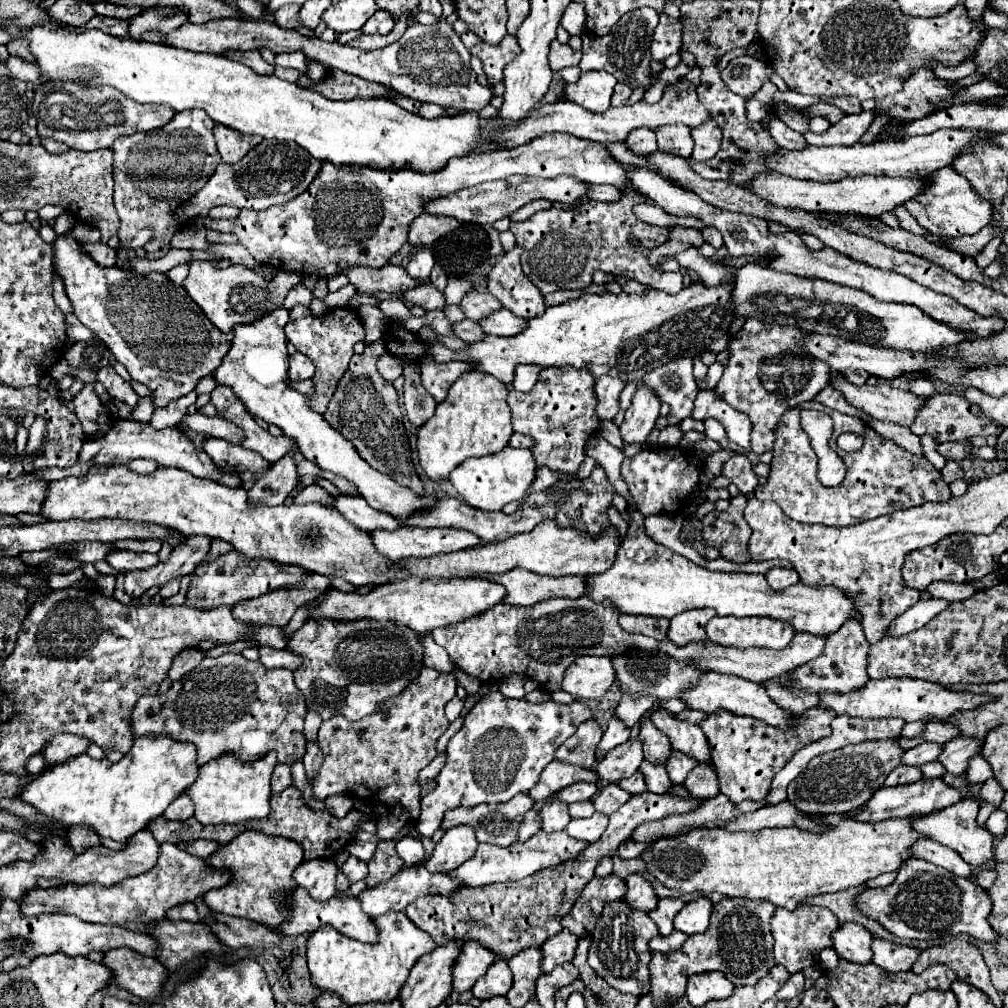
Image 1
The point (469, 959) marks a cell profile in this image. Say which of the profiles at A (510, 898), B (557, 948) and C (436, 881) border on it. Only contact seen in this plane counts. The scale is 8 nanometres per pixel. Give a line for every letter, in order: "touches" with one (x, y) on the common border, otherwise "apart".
A: touches (483, 947)
B: apart
C: apart

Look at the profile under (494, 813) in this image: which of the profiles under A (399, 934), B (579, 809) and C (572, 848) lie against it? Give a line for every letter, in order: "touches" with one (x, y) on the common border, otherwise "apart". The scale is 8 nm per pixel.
A: apart
B: apart
C: touches (497, 845)

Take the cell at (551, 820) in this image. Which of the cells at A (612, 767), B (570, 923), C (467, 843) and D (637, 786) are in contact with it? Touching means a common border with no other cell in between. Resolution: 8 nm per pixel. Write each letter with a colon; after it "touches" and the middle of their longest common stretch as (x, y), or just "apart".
A: apart
B: apart
C: apart
D: apart

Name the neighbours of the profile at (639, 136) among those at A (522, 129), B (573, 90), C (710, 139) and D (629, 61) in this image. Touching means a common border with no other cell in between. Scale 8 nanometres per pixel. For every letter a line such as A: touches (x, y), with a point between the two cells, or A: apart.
A: touches (636, 129)
B: apart
C: apart
D: apart

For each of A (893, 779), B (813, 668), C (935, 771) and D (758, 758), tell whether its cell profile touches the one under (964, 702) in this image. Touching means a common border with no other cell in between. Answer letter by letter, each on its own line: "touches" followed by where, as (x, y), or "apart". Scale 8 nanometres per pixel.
A: apart
B: touches (846, 691)
C: apart
D: touches (826, 709)

